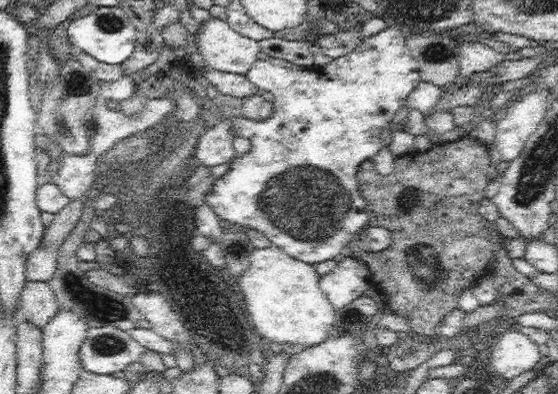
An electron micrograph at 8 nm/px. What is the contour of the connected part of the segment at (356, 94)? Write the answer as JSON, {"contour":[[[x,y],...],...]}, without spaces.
{"contour":[[[393,25],[377,35],[364,37],[352,53],[337,57],[322,67],[297,66],[269,56],[256,60],[246,77],[272,93],[272,111],[266,121],[244,117],[228,119],[234,137],[249,139],[251,149],[244,154],[236,153],[226,174],[210,187],[204,203],[218,214],[220,220],[258,230],[271,244],[294,259],[309,264],[332,259],[340,255],[342,249],[356,243],[358,234],[369,222],[370,214],[359,189],[357,173],[362,162],[382,149],[380,132],[423,81],[419,63],[406,46],[404,33]]]}

